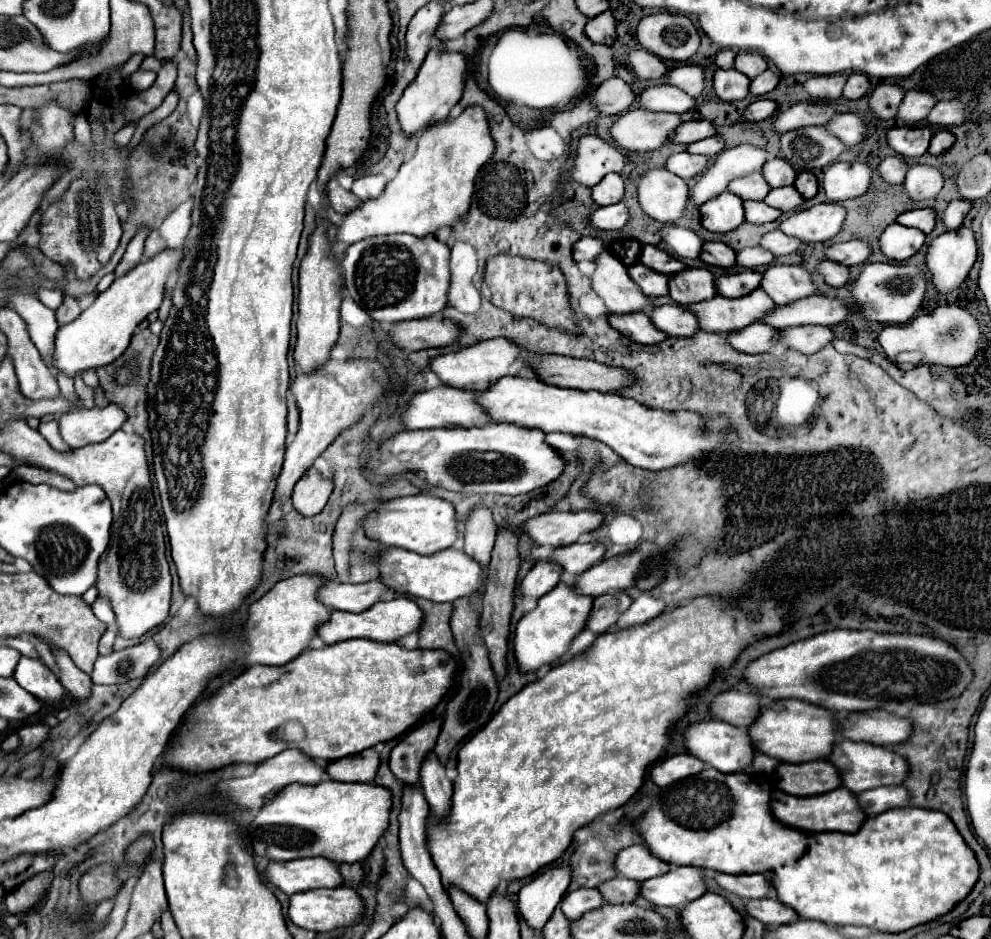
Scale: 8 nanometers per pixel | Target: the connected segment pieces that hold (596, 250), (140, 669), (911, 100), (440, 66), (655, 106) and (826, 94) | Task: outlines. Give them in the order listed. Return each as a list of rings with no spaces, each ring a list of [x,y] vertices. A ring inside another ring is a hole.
[[[580,238],[576,244],[574,244],[574,260],[576,262],[582,262],[582,260],[596,260],[596,256],[600,256],[600,252],[604,252],[606,246],[602,240],[598,238]]]
[[[154,640],[140,642],[136,646],[100,656],[94,664],[92,682],[94,684],[122,684],[126,680],[144,678],[150,668],[158,662],[160,648]]]
[[[908,90],[900,104],[898,118],[908,124],[916,124],[928,116],[928,112],[934,108],[934,104],[936,104],[936,98],[930,96],[928,92]]]
[[[442,48],[428,52],[418,76],[414,78],[414,82],[408,84],[408,88],[404,90],[404,96],[396,104],[400,126],[408,136],[422,132],[426,126],[430,126],[436,120],[448,118],[452,106],[462,98],[466,70],[468,70],[466,56],[462,52],[446,52]]]
[[[654,86],[638,96],[640,104],[654,112],[676,112],[684,114],[696,106],[696,100],[676,86]]]
[[[836,74],[836,76],[814,76],[810,78],[804,88],[812,98],[822,100],[834,100],[842,96],[842,88],[846,84],[848,74]]]

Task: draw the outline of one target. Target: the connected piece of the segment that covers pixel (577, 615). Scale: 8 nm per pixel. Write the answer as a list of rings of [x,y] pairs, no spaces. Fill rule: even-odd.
[[[560,582],[554,590],[538,600],[538,606],[524,614],[514,632],[514,654],[522,672],[538,670],[542,664],[554,664],[564,652],[568,652],[572,640],[586,628],[586,620],[592,612],[592,596],[576,592],[574,584]]]

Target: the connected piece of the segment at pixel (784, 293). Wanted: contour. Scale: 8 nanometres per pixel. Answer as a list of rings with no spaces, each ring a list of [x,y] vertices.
[[[770,266],[764,272],[760,288],[776,304],[792,304],[804,296],[820,296],[820,288],[812,282],[812,274],[804,266]]]

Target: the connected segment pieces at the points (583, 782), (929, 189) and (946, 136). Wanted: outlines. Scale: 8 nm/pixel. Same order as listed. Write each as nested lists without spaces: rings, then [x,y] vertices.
[[[700,596],[690,600],[684,606],[672,608],[670,612],[662,612],[660,616],[656,616],[646,624],[600,634],[586,652],[576,654],[568,662],[554,666],[544,678],[524,686],[496,712],[496,716],[482,730],[478,730],[460,748],[458,776],[456,776],[454,796],[452,796],[452,812],[448,814],[446,820],[442,820],[442,824],[432,822],[432,826],[428,826],[428,850],[436,868],[442,874],[444,888],[448,888],[450,884],[460,886],[472,898],[486,902],[492,896],[492,892],[498,888],[498,884],[532,876],[538,872],[538,868],[548,866],[550,862],[560,858],[560,854],[570,846],[572,834],[578,828],[592,822],[600,814],[626,804],[640,790],[648,766],[666,756],[672,728],[688,714],[688,710],[692,708],[692,698],[712,684],[712,676],[716,676],[716,668],[728,668],[728,664],[732,664],[732,660],[736,660],[736,656],[748,644],[752,644],[752,640],[760,640],[760,636],[776,636],[776,632],[784,632],[784,622],[782,622],[784,616],[792,616],[792,612],[788,612],[788,608],[780,612],[780,606],[772,604],[772,600],[756,600],[754,596],[748,596],[748,600],[720,600],[720,596]]]
[[[914,164],[910,166],[904,188],[912,200],[928,200],[934,198],[944,184],[944,176],[936,166],[926,164]]]
[[[940,130],[938,134],[932,136],[932,142],[930,142],[928,152],[930,152],[930,154],[942,154],[942,152],[946,152],[954,142],[956,142],[956,136],[954,136],[952,132]]]

